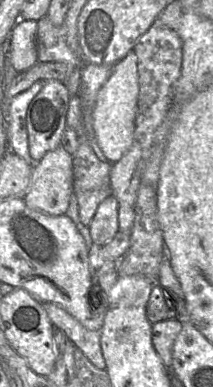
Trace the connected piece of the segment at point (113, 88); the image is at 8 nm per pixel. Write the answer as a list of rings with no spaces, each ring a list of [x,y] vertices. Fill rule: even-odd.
[[[133,49],[111,67],[110,76],[99,90],[96,99],[92,126],[99,147],[111,163],[119,161],[133,143],[138,96],[138,60]]]

